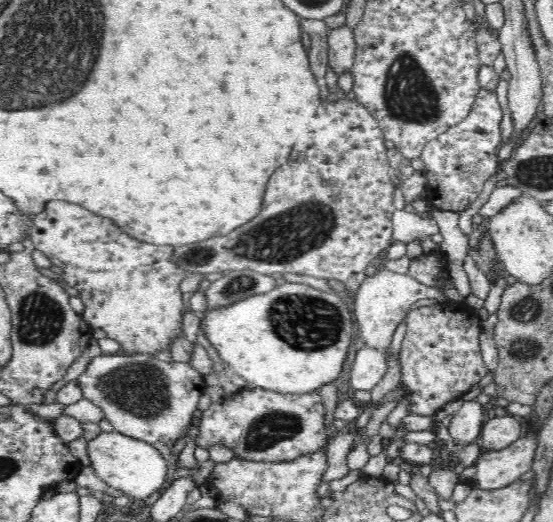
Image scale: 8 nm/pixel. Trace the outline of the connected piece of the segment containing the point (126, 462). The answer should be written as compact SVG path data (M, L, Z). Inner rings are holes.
M119 431L101 432L85 442L85 454L89 458L89 466L97 478L101 478L107 486L122 491L139 500L160 492L167 486L168 462L160 454L155 445L146 443L141 439L121 434Z

